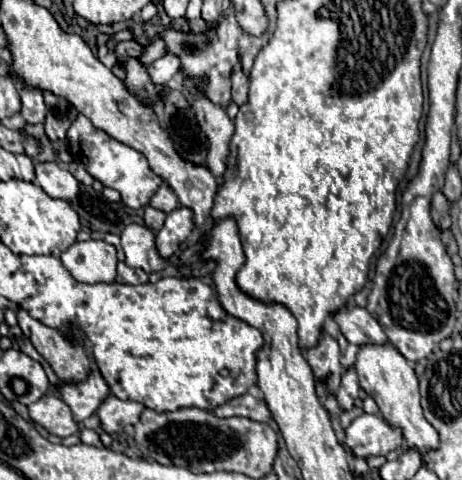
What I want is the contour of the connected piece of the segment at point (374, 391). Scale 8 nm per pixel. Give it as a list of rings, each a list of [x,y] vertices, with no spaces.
[[[361,344],[357,352],[355,370],[359,376],[359,386],[377,402],[383,418],[389,424],[399,424],[399,428],[403,428],[403,438],[407,446],[419,448],[419,452],[437,448],[439,434],[423,416],[419,404],[419,382],[413,372],[413,366],[393,344]]]

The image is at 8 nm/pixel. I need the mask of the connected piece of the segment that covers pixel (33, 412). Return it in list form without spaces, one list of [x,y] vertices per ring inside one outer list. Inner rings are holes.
[[[43,396],[35,404],[31,404],[29,416],[49,434],[55,434],[59,438],[79,432],[79,424],[75,422],[71,408],[59,396]]]

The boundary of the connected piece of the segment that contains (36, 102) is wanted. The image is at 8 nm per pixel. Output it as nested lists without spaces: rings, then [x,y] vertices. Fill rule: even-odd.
[[[25,86],[21,90],[21,116],[27,124],[39,124],[45,120],[45,114],[47,114],[47,108],[45,108],[45,102],[43,102],[43,92],[39,88],[33,88],[33,86]]]

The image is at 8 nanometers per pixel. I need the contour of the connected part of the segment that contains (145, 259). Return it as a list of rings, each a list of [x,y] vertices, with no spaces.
[[[129,224],[121,232],[121,246],[125,250],[125,262],[131,268],[143,268],[147,274],[163,270],[167,262],[159,258],[155,250],[155,234],[147,226]]]

